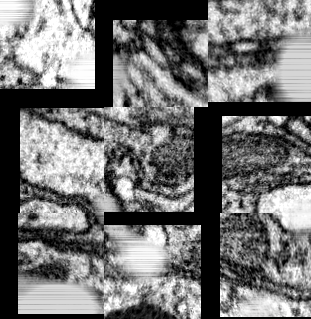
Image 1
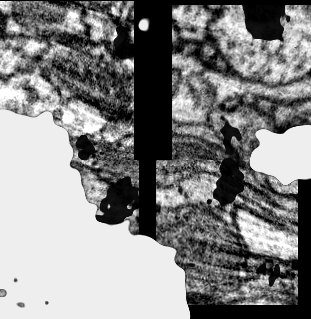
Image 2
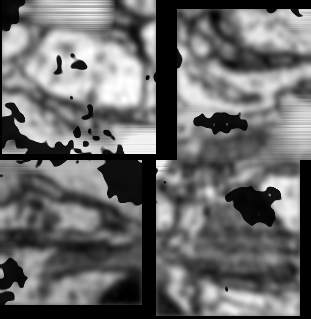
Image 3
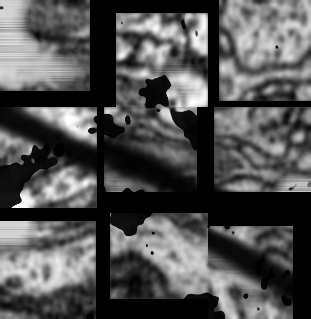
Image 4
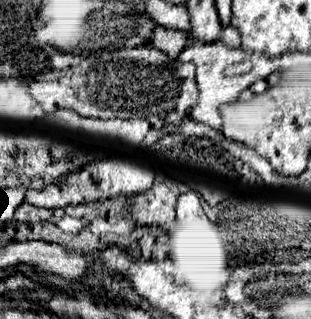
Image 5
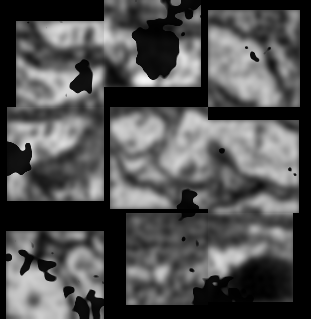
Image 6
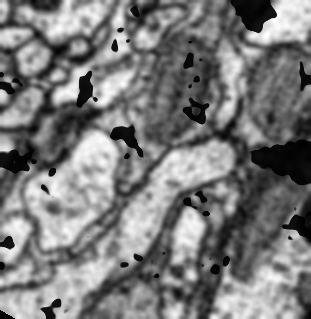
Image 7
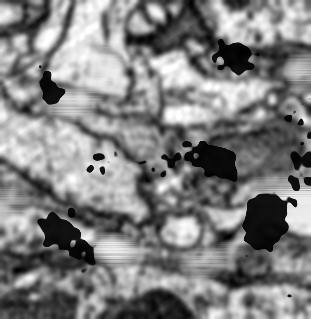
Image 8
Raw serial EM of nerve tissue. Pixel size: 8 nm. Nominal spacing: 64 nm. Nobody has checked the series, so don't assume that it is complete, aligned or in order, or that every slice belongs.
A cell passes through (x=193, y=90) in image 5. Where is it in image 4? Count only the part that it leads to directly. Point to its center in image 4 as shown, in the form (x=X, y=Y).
(x=123, y=95)

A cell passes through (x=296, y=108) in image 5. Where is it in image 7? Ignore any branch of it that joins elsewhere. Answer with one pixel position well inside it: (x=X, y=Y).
(x=153, y=23)

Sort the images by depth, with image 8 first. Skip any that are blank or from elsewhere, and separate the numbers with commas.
8, 1, 6, 3, 7, 2, 4, 5

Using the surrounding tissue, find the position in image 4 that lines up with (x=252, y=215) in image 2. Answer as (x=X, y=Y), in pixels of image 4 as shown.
(x=279, y=241)

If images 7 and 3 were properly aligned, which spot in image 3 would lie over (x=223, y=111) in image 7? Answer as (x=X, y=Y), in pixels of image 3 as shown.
(x=201, y=189)

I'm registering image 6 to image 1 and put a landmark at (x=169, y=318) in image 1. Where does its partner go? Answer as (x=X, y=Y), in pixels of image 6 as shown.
(x=109, y=63)

